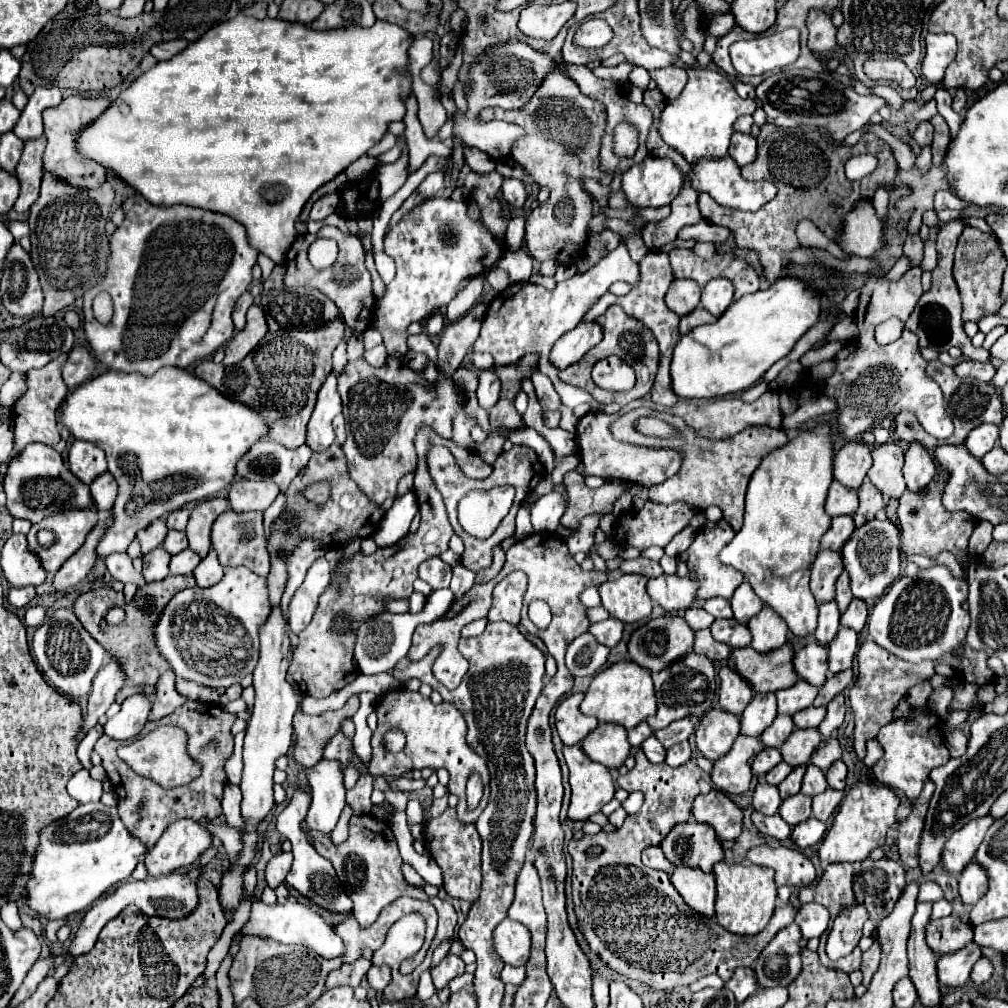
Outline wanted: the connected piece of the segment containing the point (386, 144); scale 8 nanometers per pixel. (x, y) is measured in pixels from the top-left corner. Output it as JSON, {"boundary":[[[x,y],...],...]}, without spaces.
{"boundary":[[[386,133],[384,137],[382,137],[382,141],[378,143],[378,145],[374,145],[374,149],[370,149],[370,157],[378,157],[378,155],[382,155],[382,153],[386,153],[388,149],[392,149],[392,145],[394,145],[394,135],[392,133]]]}

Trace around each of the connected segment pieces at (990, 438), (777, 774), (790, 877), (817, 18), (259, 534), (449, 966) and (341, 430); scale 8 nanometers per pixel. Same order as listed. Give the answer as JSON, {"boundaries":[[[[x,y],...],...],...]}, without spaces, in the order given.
{"boundaries":[[[[984,423],[978,425],[968,437],[966,437],[966,447],[974,457],[984,457],[992,447],[996,447],[998,441],[998,425]]],[[[780,761],[770,773],[766,773],[766,783],[770,783],[770,785],[780,785],[780,781],[784,781],[784,779],[790,775],[790,771],[792,771],[792,767],[790,767],[788,763]]],[[[782,845],[752,847],[746,859],[754,865],[772,867],[776,871],[776,885],[788,885],[788,887],[800,889],[814,883],[816,879],[816,869],[812,861],[804,853],[790,847],[782,847]]],[[[812,11],[808,19],[808,47],[812,51],[832,51],[836,45],[836,27],[832,19],[822,11]]],[[[224,511],[212,527],[212,549],[218,553],[218,561],[224,567],[248,567],[254,573],[266,577],[270,569],[270,555],[266,551],[266,533],[262,525],[262,513],[236,513],[236,511]]],[[[446,955],[444,961],[432,971],[432,979],[436,989],[444,989],[454,977],[464,973],[464,961],[458,955]]],[[[338,414],[334,418],[332,426],[334,429],[336,442],[342,445],[346,440],[346,422],[343,414]]]]}

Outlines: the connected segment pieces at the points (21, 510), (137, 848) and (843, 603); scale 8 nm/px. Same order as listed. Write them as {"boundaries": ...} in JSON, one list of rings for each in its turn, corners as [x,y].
{"boundaries":[[[[42,443],[26,445],[26,449],[8,463],[8,471],[4,477],[4,493],[8,497],[6,507],[10,515],[28,519],[32,523],[70,509],[94,507],[94,499],[90,495],[88,485],[74,477],[74,473],[66,467],[62,455],[54,447]]],[[[102,803],[78,805],[68,817],[40,831],[38,857],[28,881],[32,891],[28,893],[28,905],[49,921],[84,911],[112,885],[126,881],[146,853],[148,847],[128,833],[116,807]]],[[[844,571],[840,577],[838,577],[838,583],[836,583],[836,603],[838,603],[838,609],[840,613],[844,613],[848,609],[852,601],[852,593],[850,593],[850,579],[848,579],[848,573]]]]}

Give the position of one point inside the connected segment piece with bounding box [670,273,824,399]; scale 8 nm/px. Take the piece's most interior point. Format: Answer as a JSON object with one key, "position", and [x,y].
{"position":[730,355]}

